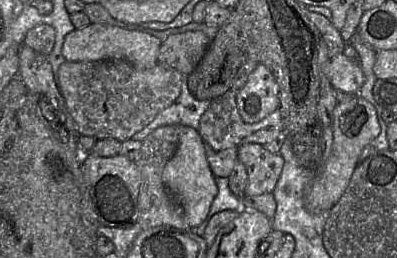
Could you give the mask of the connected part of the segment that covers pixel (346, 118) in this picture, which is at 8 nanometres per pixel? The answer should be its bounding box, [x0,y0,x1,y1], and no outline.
[305,94,380,214]

